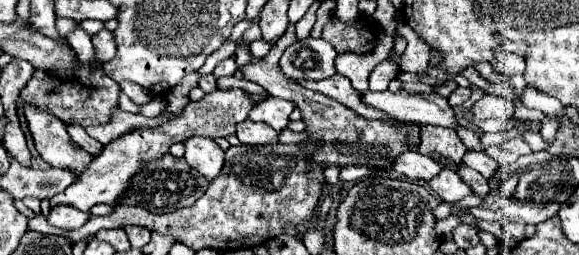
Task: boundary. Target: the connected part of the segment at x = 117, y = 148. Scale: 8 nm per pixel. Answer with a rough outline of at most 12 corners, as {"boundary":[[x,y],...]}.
{"boundary":[[237,88],[189,102],[159,128],[119,136],[51,208],[113,206],[171,144],[229,136],[253,108]]}

